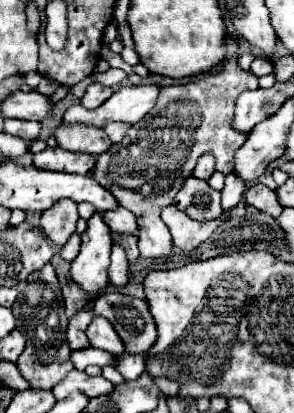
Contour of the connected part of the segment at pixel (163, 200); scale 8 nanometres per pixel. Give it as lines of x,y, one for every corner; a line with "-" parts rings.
233,56
217,72
209,72
199,80
201,94
193,94
193,82
161,88
153,110
141,122
129,128
125,136
125,148
117,148
115,144
97,158
97,170
93,172
93,178
115,196
119,206
135,214
139,226
139,252
143,258
155,260
171,254
171,234
161,222
159,214
161,208
173,202
175,194
183,186
183,180
191,176
201,154
211,152
217,160
219,172
229,174
233,170
233,156
245,142
245,134
237,134
233,130
235,98
241,92
255,88
259,88
257,76
253,72
241,70
237,66
237,56

